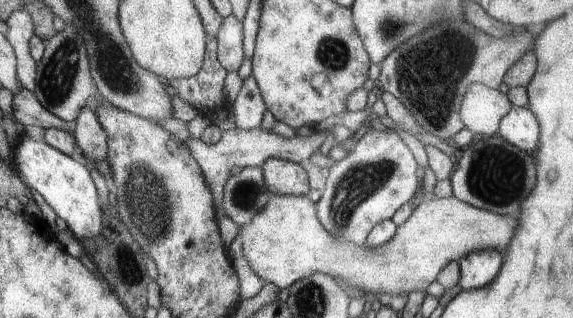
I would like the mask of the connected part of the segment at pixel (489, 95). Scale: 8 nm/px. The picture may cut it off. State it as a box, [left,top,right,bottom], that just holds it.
[459,83,510,138]

